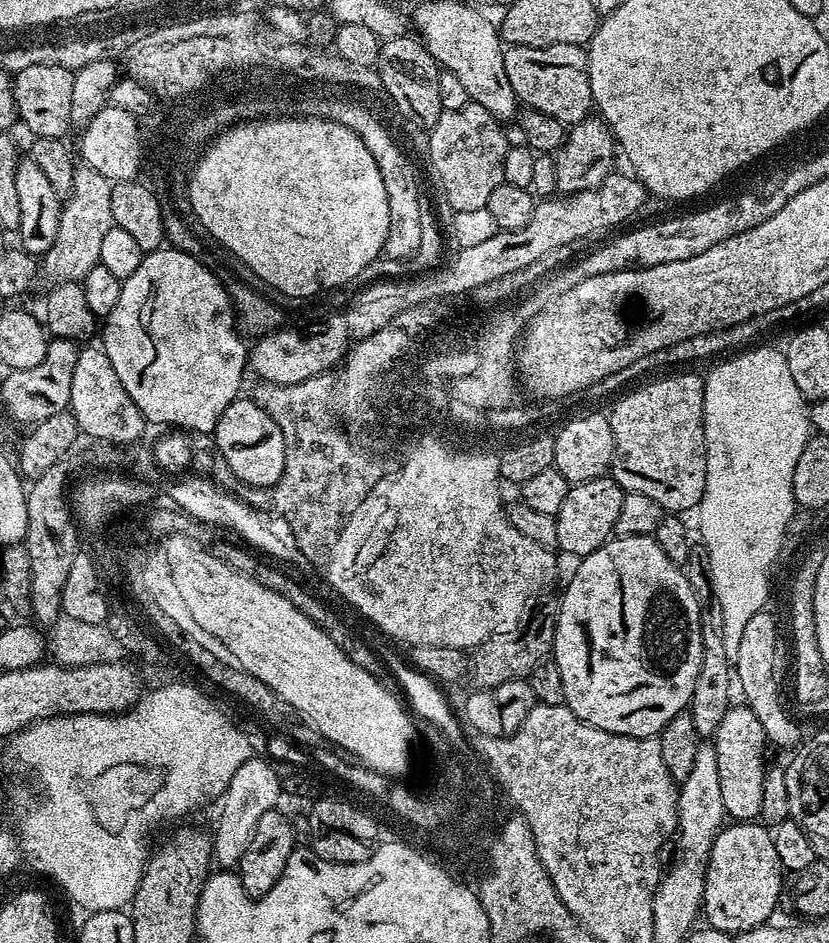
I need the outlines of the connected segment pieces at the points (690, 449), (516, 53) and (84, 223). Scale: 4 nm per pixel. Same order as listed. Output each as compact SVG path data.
M688 372L685 376L668 376L645 388L633 387L619 397L620 401L607 413L614 438L614 455L610 475L625 492L637 492L654 498L665 513L685 514L697 507L706 490L706 438L704 437L705 377Z
M509 44L504 49L506 78L514 86L517 101L525 109L541 112L566 126L589 119L593 111L592 87L588 77L588 54L581 45L522 46Z
M87 166L77 167L73 188L61 209L58 238L42 258L41 271L51 283L79 283L99 263L102 241L114 226L110 209L113 183Z

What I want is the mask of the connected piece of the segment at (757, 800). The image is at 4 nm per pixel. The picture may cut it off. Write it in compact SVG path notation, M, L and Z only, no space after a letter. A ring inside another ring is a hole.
M746 706L736 707L729 707L714 737L718 754L718 779L722 785L725 813L733 821L752 822L762 810L762 782L766 771L764 751L769 751L770 745L767 734L762 730L762 722L754 718L754 710Z

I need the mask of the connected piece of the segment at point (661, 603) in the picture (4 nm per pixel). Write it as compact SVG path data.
M655 535L651 536L616 536L609 538L605 544L598 550L594 550L588 556L583 557L579 561L580 564L576 568L576 573L572 576L572 581L568 584L568 589L564 592L564 597L558 600L558 611L556 613L556 633L554 634L554 642L552 643L551 659L556 661L558 670L562 673L562 686L564 690L564 703L568 705L568 709L576 715L583 724L594 726L598 730L606 730L610 734L618 734L619 736L633 736L639 740L647 740L649 738L659 737L663 728L667 726L679 712L685 711L691 705L692 695L694 694L694 684L698 682L698 672L702 670L702 660L704 658L704 650L702 648L702 622L700 621L700 603L698 598L694 598L694 590L690 590L690 582L686 582L686 574L681 565L670 562L670 558L666 558L666 554L662 554L662 546L658 546Z

